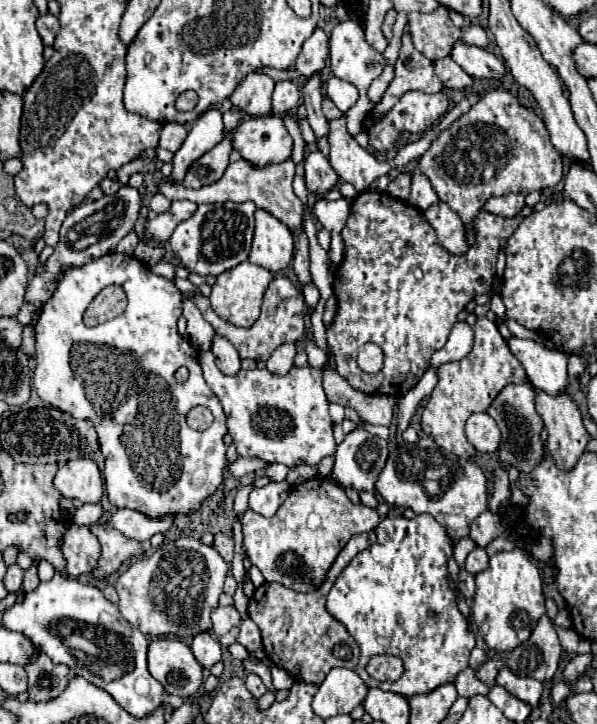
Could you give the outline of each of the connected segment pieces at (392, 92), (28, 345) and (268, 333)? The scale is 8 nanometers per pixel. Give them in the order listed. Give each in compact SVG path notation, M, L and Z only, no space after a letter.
M403 34L399 60L395 66L395 78L389 84L383 100L375 104L373 112L387 112L409 90L423 90L427 94L435 94L443 90L443 84L433 70L433 62L413 46L413 38L409 34Z
M25 326L23 330L23 350L27 352L27 356L31 356L35 352L35 334L33 334L33 326Z
M273 278L261 306L261 318L255 322L253 328L235 328L229 326L229 322L221 320L209 306L209 300L205 296L195 296L195 304L201 310L203 318L215 328L217 334L231 340L231 344L239 350L241 358L253 358L253 360L269 360L271 352L285 344L285 342L297 342L305 334L305 300L303 294L293 286L289 278Z

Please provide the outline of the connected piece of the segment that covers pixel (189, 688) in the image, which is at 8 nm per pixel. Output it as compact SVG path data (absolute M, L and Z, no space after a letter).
M157 638L149 644L149 672L169 694L191 698L203 684L203 672L191 648L177 638Z

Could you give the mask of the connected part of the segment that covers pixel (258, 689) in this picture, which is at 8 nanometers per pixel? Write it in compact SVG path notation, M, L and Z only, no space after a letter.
M249 674L249 676L247 676L247 690L249 690L255 698L261 698L261 696L267 692L265 684L263 684L261 678L255 676L255 674Z

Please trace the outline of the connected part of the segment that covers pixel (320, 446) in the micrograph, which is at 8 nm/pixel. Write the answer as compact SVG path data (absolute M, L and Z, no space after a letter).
M201 352L199 362L203 368L203 376L211 390L217 394L217 398L223 404L223 410L227 414L227 428L233 436L233 444L237 446L237 452L241 458L259 458L263 462L279 462L289 468L295 468L299 464L319 464L325 456L333 456L337 444L333 442L333 420L327 412L327 398L321 386L321 370L315 370L311 366L293 366L285 376L271 374L269 370L239 370L235 376L223 374L211 352Z

